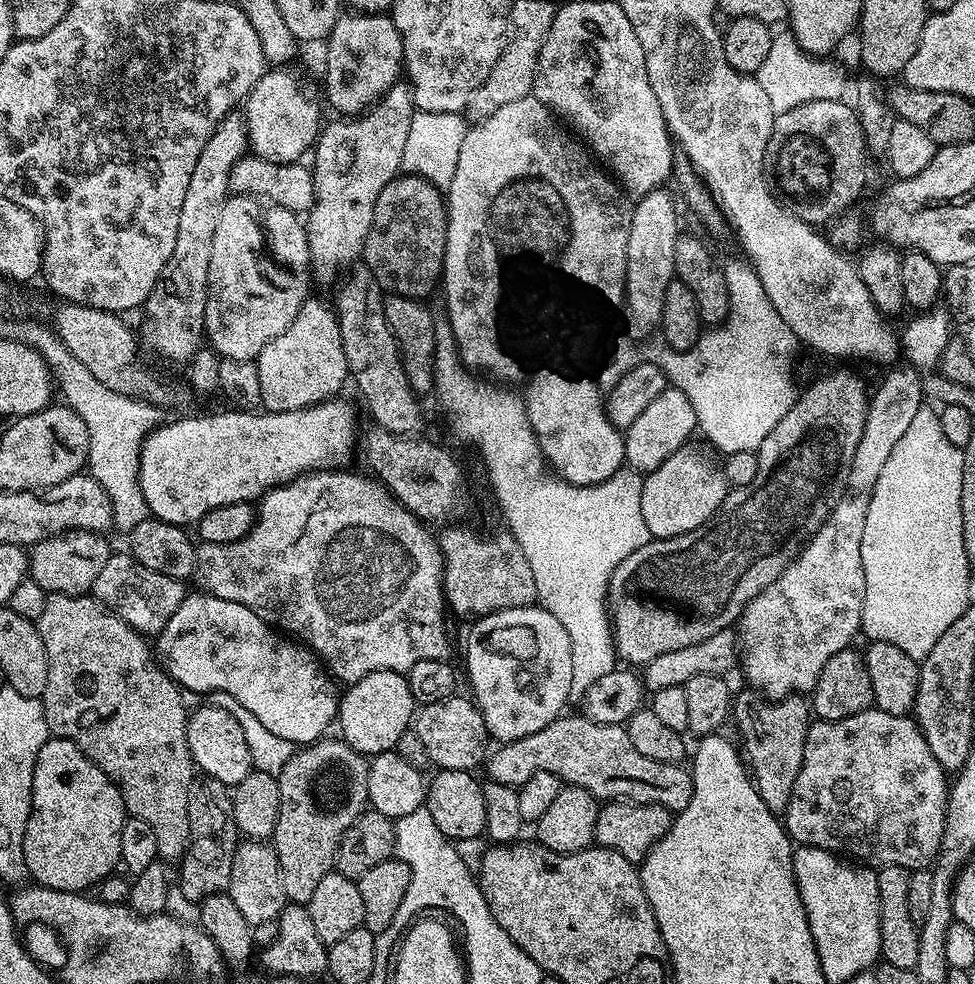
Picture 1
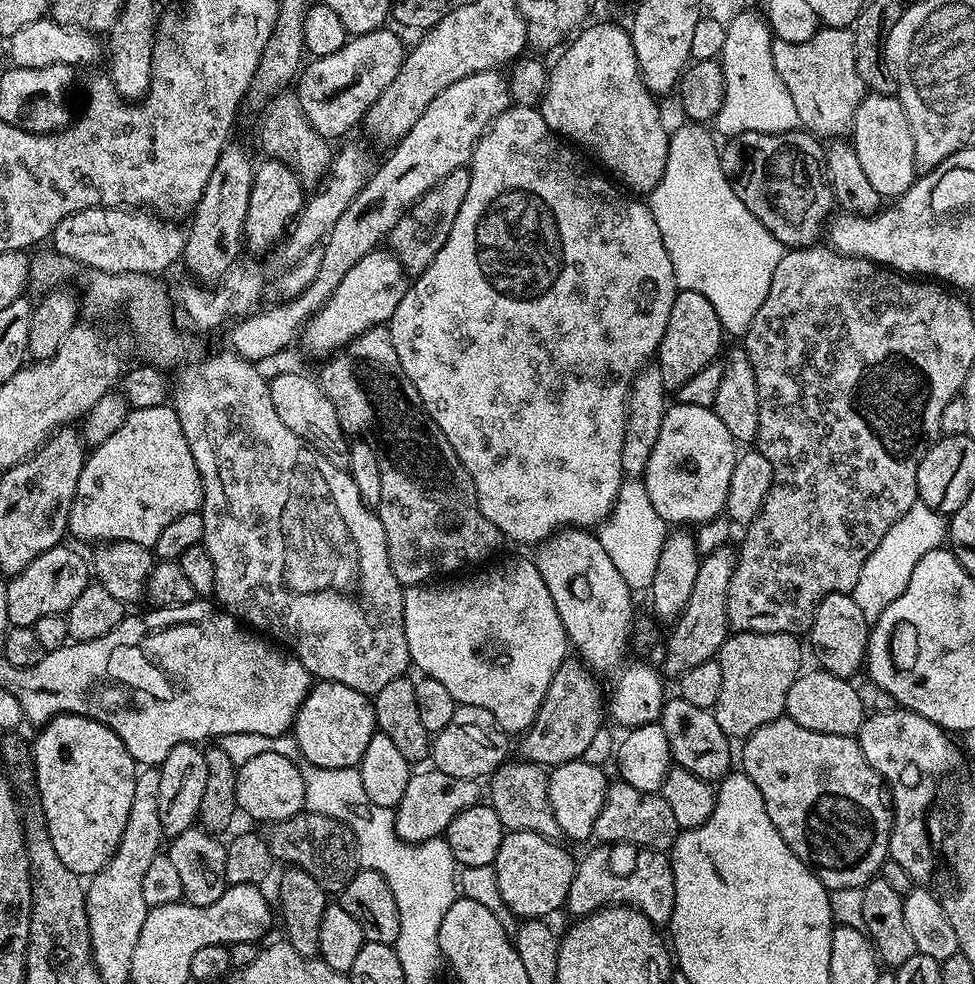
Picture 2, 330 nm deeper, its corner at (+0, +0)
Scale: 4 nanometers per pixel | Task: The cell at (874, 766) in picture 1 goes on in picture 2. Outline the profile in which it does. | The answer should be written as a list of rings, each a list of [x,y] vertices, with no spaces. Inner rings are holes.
[[[787,714],[780,716],[774,722],[766,722],[758,730],[754,730],[743,741],[744,749],[739,749],[738,764],[750,782],[758,786],[762,798],[766,802],[766,814],[770,814],[770,822],[782,834],[784,841],[790,846],[790,850],[796,852],[796,857],[811,868],[812,873],[823,882],[824,887],[833,890],[835,888],[861,888],[879,873],[884,861],[889,859],[888,843],[892,833],[892,805],[890,803],[890,792],[886,787],[885,781],[881,780],[880,775],[866,762],[866,758],[860,749],[860,741],[856,736],[843,736],[842,734],[818,734],[814,730],[806,730],[798,726]]]

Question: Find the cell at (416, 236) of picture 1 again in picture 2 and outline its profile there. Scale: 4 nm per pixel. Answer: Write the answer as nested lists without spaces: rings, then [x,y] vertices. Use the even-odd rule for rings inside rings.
[[[463,167],[454,170],[442,182],[438,182],[438,186],[430,189],[418,203],[412,205],[402,218],[398,218],[398,222],[393,226],[392,231],[388,233],[386,237],[387,247],[392,255],[398,258],[398,262],[404,267],[404,271],[409,277],[415,278],[421,272],[426,271],[430,266],[430,262],[434,262],[438,250],[442,250],[446,238],[450,238],[450,230],[454,226],[454,218],[458,218],[458,210],[462,210],[462,198],[466,198],[466,190],[470,190],[468,168]]]

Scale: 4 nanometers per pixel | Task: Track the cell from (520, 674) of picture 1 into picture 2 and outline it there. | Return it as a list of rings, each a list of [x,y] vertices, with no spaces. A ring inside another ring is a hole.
[[[535,559],[508,560],[489,572],[480,572],[477,576],[468,576],[457,584],[436,584],[440,582],[425,582],[413,584],[404,588],[404,629],[406,630],[406,646],[409,661],[417,668],[417,673],[434,678],[434,682],[442,682],[446,690],[450,690],[457,705],[469,704],[482,706],[482,710],[490,710],[498,722],[498,726],[509,734],[523,734],[534,722],[538,710],[542,706],[542,698],[546,698],[546,690],[550,690],[550,678],[562,666],[562,662],[569,655],[570,645],[568,635],[562,626],[562,618],[558,618],[558,610],[554,606],[554,598],[550,598],[550,590],[546,590],[546,582],[542,582],[542,574],[538,574]]]

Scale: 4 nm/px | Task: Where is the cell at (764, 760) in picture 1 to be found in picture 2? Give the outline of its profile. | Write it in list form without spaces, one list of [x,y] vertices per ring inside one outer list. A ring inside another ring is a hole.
[[[732,632],[719,650],[722,690],[714,709],[718,726],[730,738],[746,738],[754,730],[785,715],[786,694],[802,671],[800,644],[790,632]]]

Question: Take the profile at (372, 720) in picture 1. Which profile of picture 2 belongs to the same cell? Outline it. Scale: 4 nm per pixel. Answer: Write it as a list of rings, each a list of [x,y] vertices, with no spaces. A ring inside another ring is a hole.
[[[333,680],[313,683],[308,697],[298,710],[294,725],[299,755],[304,755],[307,763],[319,768],[357,767],[362,754],[366,754],[366,746],[370,746],[370,738],[377,730],[372,700],[365,693]]]

